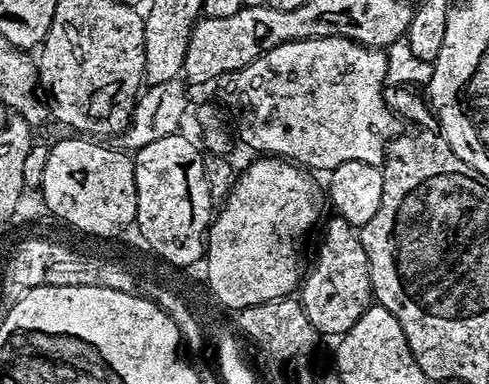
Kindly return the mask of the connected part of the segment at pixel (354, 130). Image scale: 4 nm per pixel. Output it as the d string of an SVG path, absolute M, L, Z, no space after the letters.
M329 35L328 37L316 37L315 39L297 39L296 41L288 41L287 43L281 43L280 45L276 45L276 49L268 49L268 53L264 53L263 55L257 55L256 58L247 67L244 69L240 69L239 71L229 71L228 73L224 73L223 75L218 76L216 80L216 88L218 87L218 95L222 98L221 106L225 108L227 111L230 110L230 115L234 118L234 123L232 121L233 130L236 132L238 130L238 135L243 139L244 142L247 143L248 146L251 147L252 150L258 151L254 153L261 153L266 157L281 157L289 162L296 163L301 165L303 168L309 169L311 172L317 173L317 171L322 171L322 173L329 173L332 169L336 169L336 165L344 165L344 161L368 161L368 165L376 165L377 167L382 167L386 161L386 146L390 144L390 140L394 138L395 135L399 134L400 127L398 127L398 119L396 116L390 112L390 107L386 104L386 95L382 92L382 86L387 86L387 73L388 73L388 59L387 52L383 50L381 47L365 47L362 43L357 43L356 41L352 41L351 39L345 39L344 37L340 37L339 35Z

